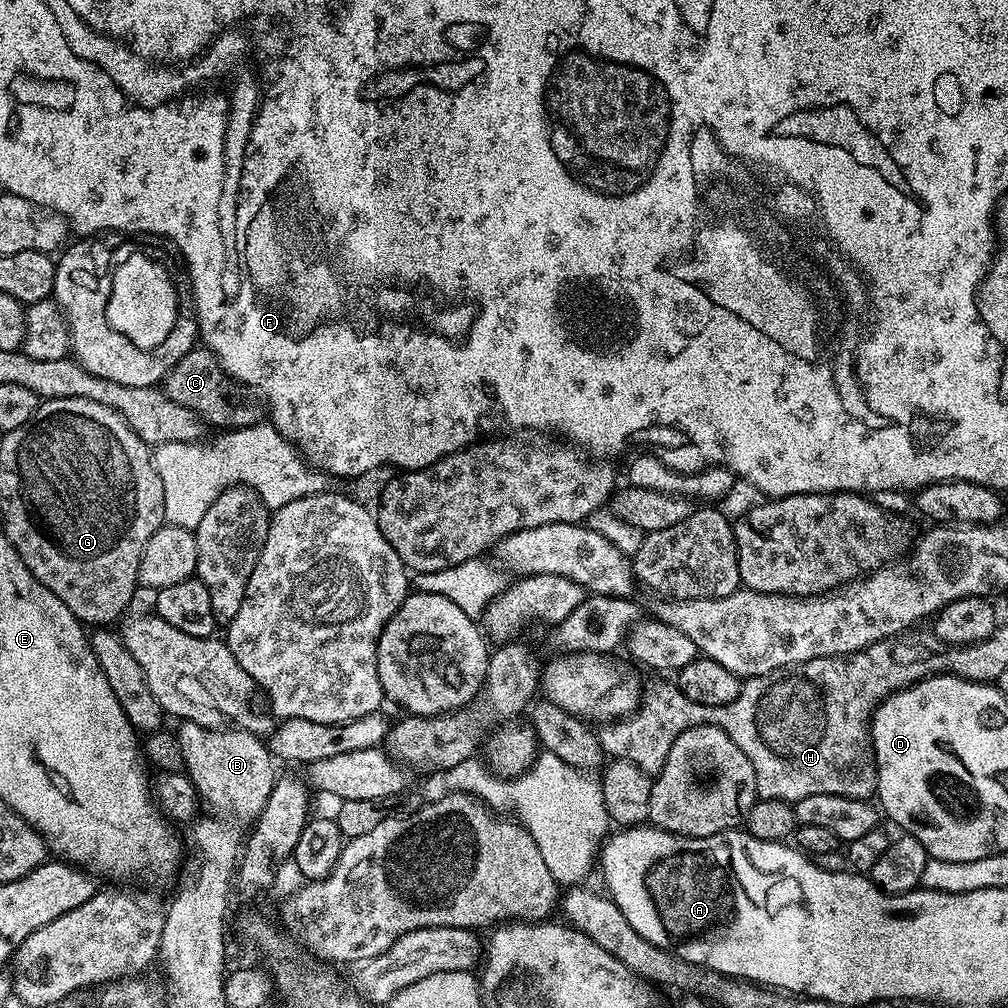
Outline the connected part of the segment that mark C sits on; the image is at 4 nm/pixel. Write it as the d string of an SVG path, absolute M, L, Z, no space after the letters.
M197 346L188 351L169 370L162 381L162 390L170 402L194 410L205 425L216 427L216 430L249 428L261 423L266 416L266 408L261 397L248 385L240 383L220 365L220 359L206 347Z

